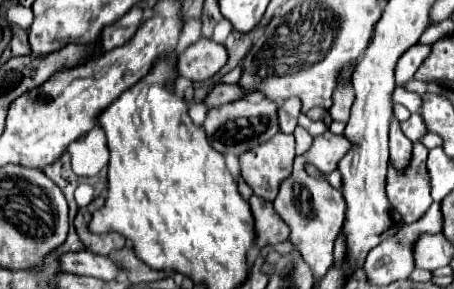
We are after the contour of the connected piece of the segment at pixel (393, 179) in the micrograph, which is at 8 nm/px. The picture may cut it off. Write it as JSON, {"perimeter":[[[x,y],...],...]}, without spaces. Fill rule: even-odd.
{"perimeter":[[[416,141],[412,147],[412,159],[406,169],[396,169],[392,163],[388,163],[386,195],[400,211],[404,223],[420,219],[432,205],[430,189],[426,187],[426,157],[428,149]]]}

